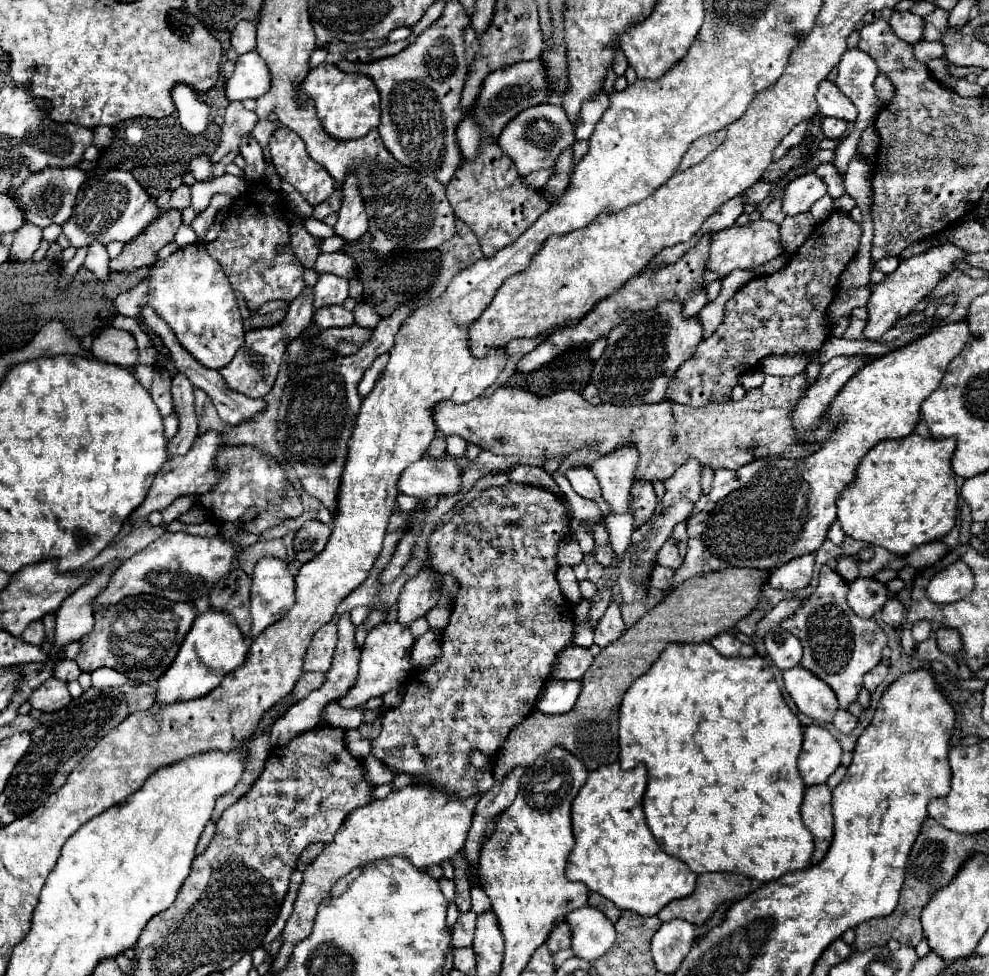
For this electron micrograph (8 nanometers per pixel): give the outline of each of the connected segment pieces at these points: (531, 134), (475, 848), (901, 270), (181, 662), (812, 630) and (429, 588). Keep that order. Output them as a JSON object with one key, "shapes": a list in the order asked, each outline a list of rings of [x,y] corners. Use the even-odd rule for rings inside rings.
{"shapes":[[[[539,104],[523,110],[517,118],[513,118],[505,126],[505,130],[501,132],[501,138],[497,140],[499,148],[515,162],[517,172],[521,176],[527,176],[541,168],[551,168],[557,156],[573,142],[575,142],[575,128],[569,122],[565,110],[555,104]]],[[[521,766],[513,768],[509,772],[509,776],[503,778],[503,782],[497,782],[491,790],[487,790],[481,796],[481,800],[475,808],[475,818],[473,818],[473,826],[469,830],[469,838],[467,838],[465,848],[463,848],[471,866],[475,866],[479,860],[479,846],[481,846],[481,838],[485,834],[487,824],[497,814],[505,812],[513,804],[513,798],[517,796],[517,790],[519,790],[519,778],[523,772],[525,772],[525,768],[521,768]]],[[[941,244],[935,248],[929,248],[927,252],[921,252],[917,256],[905,258],[901,260],[899,268],[889,274],[883,282],[873,284],[871,286],[871,298],[867,302],[867,312],[869,312],[869,322],[865,326],[865,338],[867,340],[875,340],[881,334],[885,334],[889,328],[895,326],[895,322],[907,314],[911,314],[915,310],[915,306],[927,298],[931,294],[931,290],[947,276],[955,270],[955,264],[959,260],[965,260],[969,252],[953,246],[953,244]]],[[[209,610],[205,614],[199,614],[187,634],[187,638],[181,644],[181,650],[175,658],[175,662],[169,666],[169,670],[159,678],[159,690],[157,690],[157,704],[175,704],[175,702],[187,702],[201,698],[209,694],[217,684],[229,674],[231,670],[239,668],[245,662],[249,648],[247,642],[237,626],[233,622],[231,614]]],[[[829,566],[821,568],[817,590],[781,626],[801,640],[801,666],[819,676],[835,692],[839,708],[847,708],[857,700],[863,676],[881,662],[881,650],[887,646],[887,636],[873,618],[865,620],[853,614],[847,604],[847,582]]],[[[433,568],[419,570],[417,576],[407,580],[399,594],[399,624],[411,624],[425,616],[439,602],[439,578]]]]}

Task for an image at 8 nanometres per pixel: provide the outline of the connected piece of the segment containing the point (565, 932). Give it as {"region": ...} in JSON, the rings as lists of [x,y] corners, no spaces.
{"region":[[[561,922],[547,938],[547,946],[549,946],[549,950],[553,954],[559,952],[559,950],[569,948],[569,942],[571,942],[571,930],[569,930],[569,926],[565,922]]]}

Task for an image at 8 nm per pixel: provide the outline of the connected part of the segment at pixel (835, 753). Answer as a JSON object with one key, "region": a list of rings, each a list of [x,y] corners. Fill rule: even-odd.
{"region":[[[807,726],[803,750],[799,754],[799,772],[807,786],[823,784],[841,764],[841,744],[823,726]]]}

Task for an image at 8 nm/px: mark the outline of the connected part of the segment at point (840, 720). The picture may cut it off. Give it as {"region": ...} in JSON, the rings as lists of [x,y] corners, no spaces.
{"region":[[[837,710],[835,718],[833,718],[833,726],[837,730],[841,730],[843,734],[851,734],[855,730],[855,726],[857,726],[857,718],[851,716],[847,710]]]}

